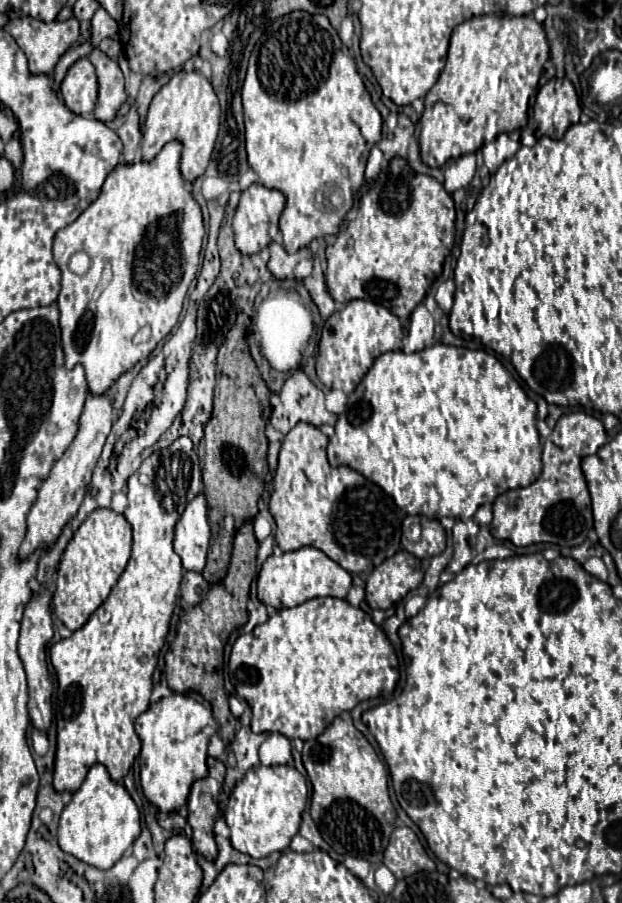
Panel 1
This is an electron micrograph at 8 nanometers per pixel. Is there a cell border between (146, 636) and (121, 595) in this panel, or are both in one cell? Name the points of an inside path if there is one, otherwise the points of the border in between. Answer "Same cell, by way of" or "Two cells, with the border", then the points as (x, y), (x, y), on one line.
Same cell, by way of (147, 635), (135, 614)

